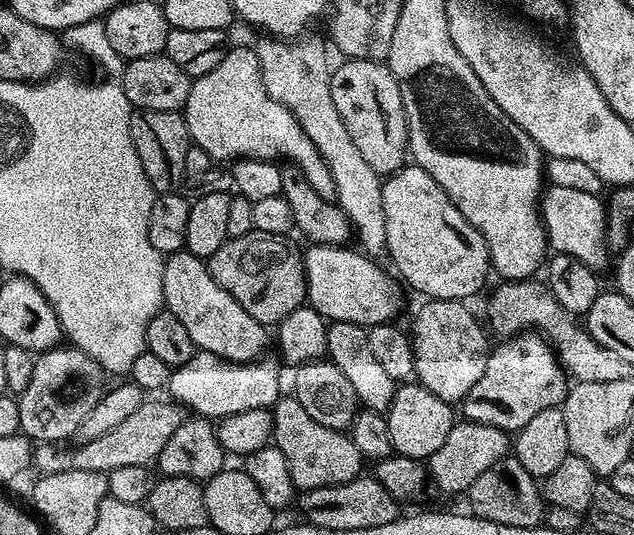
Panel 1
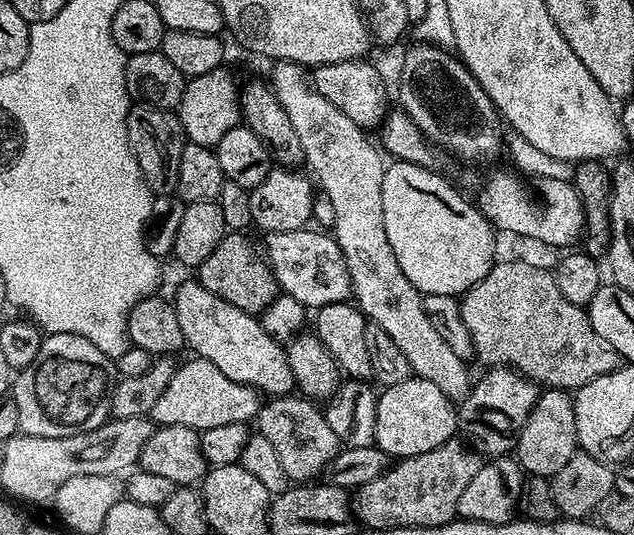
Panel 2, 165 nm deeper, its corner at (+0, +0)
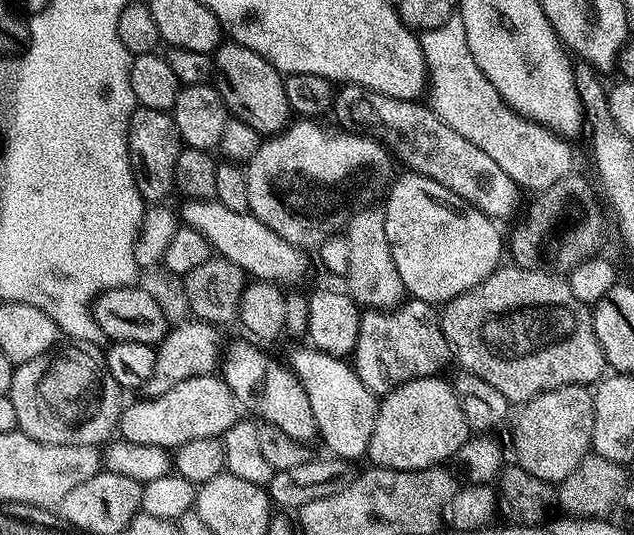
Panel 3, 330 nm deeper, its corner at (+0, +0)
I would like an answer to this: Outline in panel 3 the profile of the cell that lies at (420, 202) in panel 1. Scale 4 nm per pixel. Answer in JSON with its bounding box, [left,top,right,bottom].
[382,174,506,306]

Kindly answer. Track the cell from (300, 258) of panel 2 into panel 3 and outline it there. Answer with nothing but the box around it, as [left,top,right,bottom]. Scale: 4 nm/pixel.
[178,200,301,282]

